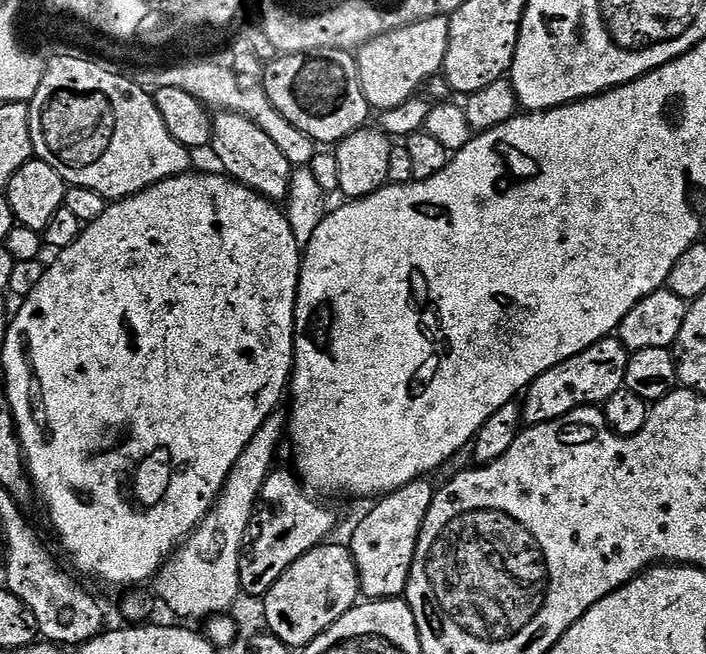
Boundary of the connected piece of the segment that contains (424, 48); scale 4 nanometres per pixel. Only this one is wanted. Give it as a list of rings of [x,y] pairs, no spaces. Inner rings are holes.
[[[447,16],[419,20],[408,29],[399,28],[396,32],[374,38],[359,49],[355,57],[357,74],[371,109],[381,112],[401,105],[419,91],[421,82],[443,69],[449,42],[449,22]]]

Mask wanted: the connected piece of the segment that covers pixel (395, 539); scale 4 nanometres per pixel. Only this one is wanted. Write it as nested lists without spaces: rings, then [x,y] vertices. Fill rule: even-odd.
[[[414,480],[379,497],[373,503],[376,505],[357,522],[350,547],[360,575],[360,591],[368,600],[394,600],[407,593],[418,538],[432,505],[434,487],[430,481]]]

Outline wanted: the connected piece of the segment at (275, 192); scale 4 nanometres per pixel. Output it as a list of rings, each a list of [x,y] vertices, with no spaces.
[[[217,111],[212,121],[210,152],[220,159],[221,166],[225,168],[221,169],[237,184],[244,184],[273,202],[286,200],[294,167],[270,140],[266,131],[260,129],[250,118],[236,112]]]

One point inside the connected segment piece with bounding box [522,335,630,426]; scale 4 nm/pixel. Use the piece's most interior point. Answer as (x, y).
(587, 380)

